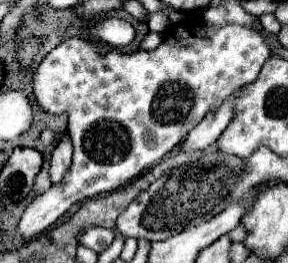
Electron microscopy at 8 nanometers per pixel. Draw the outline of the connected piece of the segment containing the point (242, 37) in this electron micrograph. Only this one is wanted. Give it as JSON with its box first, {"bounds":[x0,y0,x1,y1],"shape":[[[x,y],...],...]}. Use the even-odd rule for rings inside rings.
{"bounds":[18,24,272,242],"shape":[[[176,24],[164,32],[164,42],[156,50],[136,50],[130,54],[106,48],[100,42],[86,38],[64,40],[38,66],[34,74],[34,96],[42,110],[56,116],[68,116],[68,134],[74,144],[74,158],[64,176],[64,184],[52,186],[46,194],[36,196],[26,206],[18,224],[20,238],[30,242],[46,232],[72,204],[102,192],[112,192],[158,164],[208,112],[220,108],[232,92],[238,92],[244,84],[256,80],[270,56],[272,52],[264,36],[254,28],[238,24]]]}

